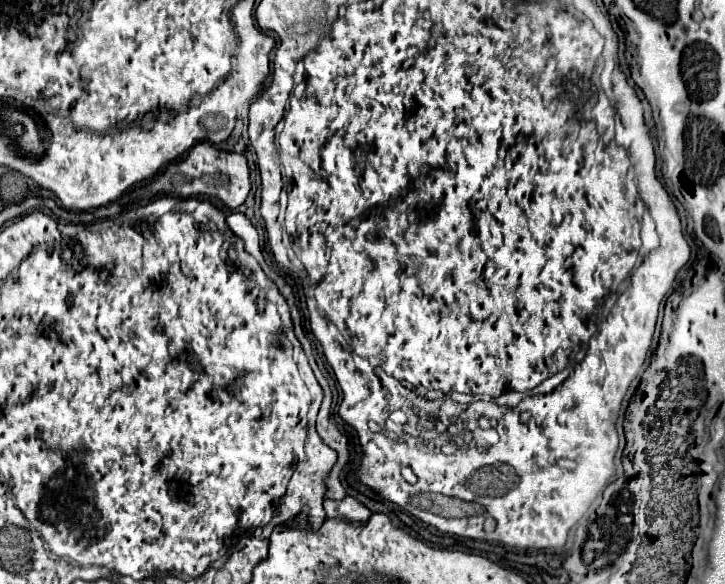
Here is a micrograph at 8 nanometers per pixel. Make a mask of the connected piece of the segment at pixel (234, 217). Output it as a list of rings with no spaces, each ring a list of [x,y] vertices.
[[[232,212],[232,214],[228,214],[226,224],[228,224],[228,228],[230,228],[236,236],[240,236],[240,238],[244,240],[248,252],[254,254],[254,248],[260,248],[258,232],[256,232],[256,228],[250,224],[250,220],[248,220],[244,214],[240,214],[240,212]]]

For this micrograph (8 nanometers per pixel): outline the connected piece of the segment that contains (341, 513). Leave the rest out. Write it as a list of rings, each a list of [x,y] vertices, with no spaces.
[[[346,496],[342,500],[332,500],[326,498],[324,500],[324,508],[326,508],[326,516],[338,516],[338,518],[346,518],[346,520],[356,520],[356,522],[366,522],[368,516],[372,514],[362,502],[358,502],[354,496]]]

